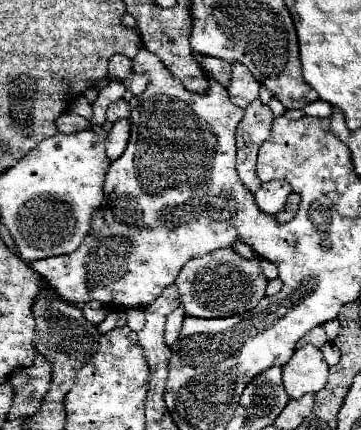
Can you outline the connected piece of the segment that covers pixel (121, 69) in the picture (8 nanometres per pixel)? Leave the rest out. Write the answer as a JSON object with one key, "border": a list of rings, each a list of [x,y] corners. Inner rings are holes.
{"border":[[[115,54],[109,62],[109,78],[127,78],[131,72],[131,60],[127,60],[123,54]]]}

